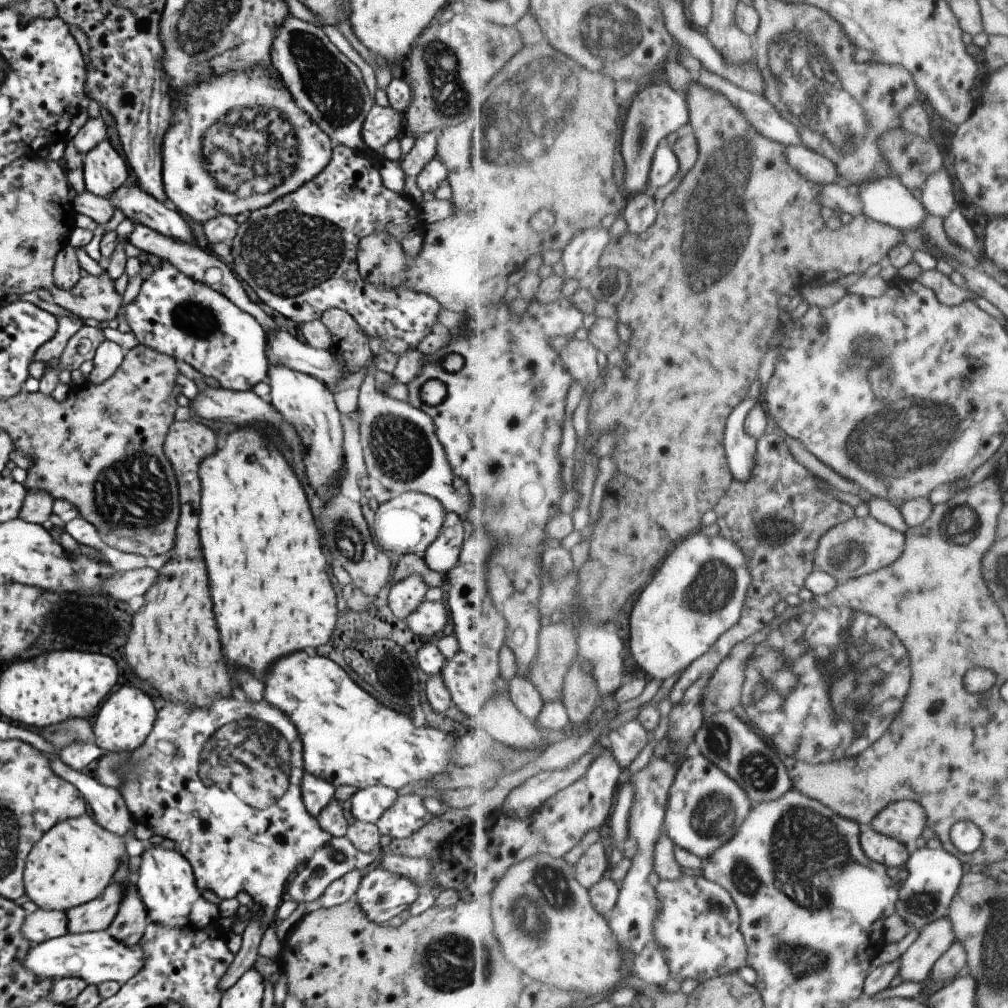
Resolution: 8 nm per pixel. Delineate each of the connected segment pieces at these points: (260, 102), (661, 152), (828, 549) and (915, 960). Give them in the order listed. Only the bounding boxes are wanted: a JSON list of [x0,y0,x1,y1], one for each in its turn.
[[162,67,331,224],[649,140,680,191],[816,514,906,584],[900,917,957,985]]

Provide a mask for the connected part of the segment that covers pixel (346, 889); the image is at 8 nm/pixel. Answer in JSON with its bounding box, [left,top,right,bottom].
[304,869,361,913]

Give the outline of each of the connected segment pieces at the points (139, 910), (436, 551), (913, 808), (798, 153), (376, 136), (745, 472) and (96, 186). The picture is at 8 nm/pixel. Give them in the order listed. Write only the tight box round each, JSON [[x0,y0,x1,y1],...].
[[105,854,148,946],[422,512,467,576],[871,800,928,844],[783,144,841,185],[361,104,404,153],[725,397,759,484],[82,138,131,197]]

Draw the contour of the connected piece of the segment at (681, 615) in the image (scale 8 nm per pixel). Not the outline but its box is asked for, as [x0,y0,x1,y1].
[628,530,752,680]

